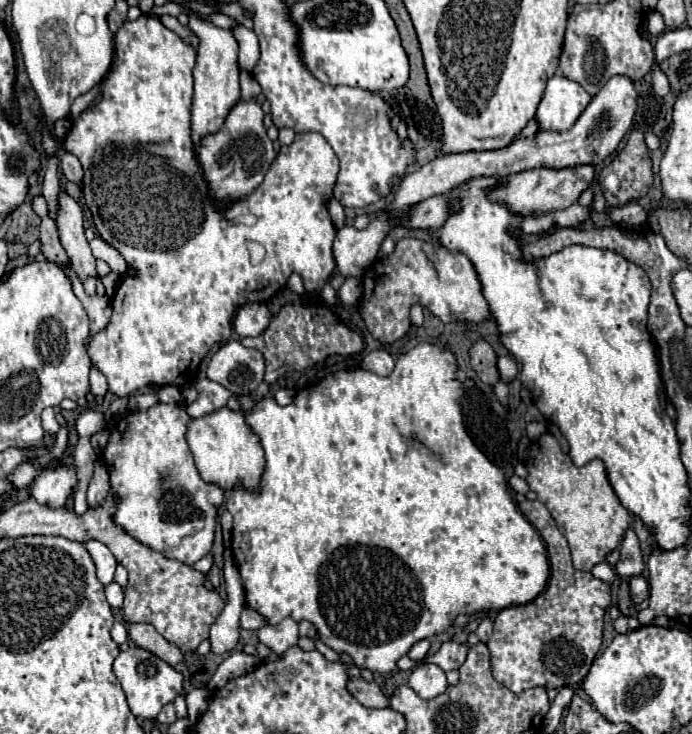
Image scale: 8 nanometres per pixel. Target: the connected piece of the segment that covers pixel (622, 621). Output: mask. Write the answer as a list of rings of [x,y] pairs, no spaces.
[[[619,616],[615,622],[613,622],[613,628],[619,632],[619,634],[625,634],[625,632],[633,632],[639,628],[639,622],[635,618],[625,618],[625,616]]]

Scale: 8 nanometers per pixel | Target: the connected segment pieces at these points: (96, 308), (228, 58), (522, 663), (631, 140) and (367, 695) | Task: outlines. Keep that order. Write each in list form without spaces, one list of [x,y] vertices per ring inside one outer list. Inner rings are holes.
[[[63,266],[63,272],[65,272],[65,276],[69,276],[69,280],[73,284],[75,296],[83,302],[83,306],[85,306],[85,310],[89,314],[89,320],[91,320],[91,336],[97,334],[111,320],[111,312],[113,312],[111,310],[111,300],[107,296],[87,296],[85,290],[83,290],[83,282],[77,280],[75,272],[69,266]]]
[[[168,2],[163,6],[154,5],[151,14],[161,17],[165,14],[177,17],[180,14],[186,14],[189,19],[189,28],[197,34],[199,38],[199,46],[197,46],[197,64],[193,68],[193,80],[195,80],[195,96],[193,96],[193,110],[191,110],[191,132],[193,132],[193,142],[197,146],[197,142],[201,140],[201,136],[211,134],[215,130],[221,128],[225,116],[229,114],[229,110],[237,104],[239,96],[239,66],[237,66],[237,52],[239,52],[239,44],[233,36],[231,30],[223,30],[219,26],[215,26],[209,20],[201,20],[188,8],[174,2]]]
[[[525,500],[519,504],[525,518],[539,530],[551,562],[551,582],[535,600],[523,606],[503,608],[493,624],[493,634],[487,640],[491,654],[491,672],[497,682],[513,692],[529,688],[553,688],[579,684],[599,648],[603,634],[603,616],[611,602],[611,586],[591,572],[575,570],[565,536],[559,532],[545,504],[539,500]]]
[[[639,128],[631,130],[625,148],[615,156],[611,166],[607,166],[601,172],[601,180],[605,180],[605,176],[611,172],[615,172],[619,176],[621,188],[615,194],[615,198],[611,192],[605,192],[609,206],[621,206],[621,204],[627,204],[629,200],[641,198],[641,192],[633,188],[633,182],[653,182],[651,158],[649,158],[649,150],[645,146],[643,130],[639,130]]]
[[[355,678],[355,680],[349,680],[347,688],[367,708],[385,708],[385,706],[389,706],[389,698],[383,694],[383,690],[375,682]]]

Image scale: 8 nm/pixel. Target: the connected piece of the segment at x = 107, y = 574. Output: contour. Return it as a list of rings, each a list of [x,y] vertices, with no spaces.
[[[85,542],[95,566],[97,566],[97,578],[103,582],[103,584],[109,584],[113,582],[113,574],[115,574],[115,568],[117,568],[117,562],[113,558],[113,554],[109,552],[109,548],[101,542]]]

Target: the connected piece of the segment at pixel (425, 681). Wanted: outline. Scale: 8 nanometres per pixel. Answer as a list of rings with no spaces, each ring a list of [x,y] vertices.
[[[425,662],[413,668],[409,676],[409,686],[421,698],[435,698],[447,690],[447,678],[445,678],[445,672],[437,664]]]

